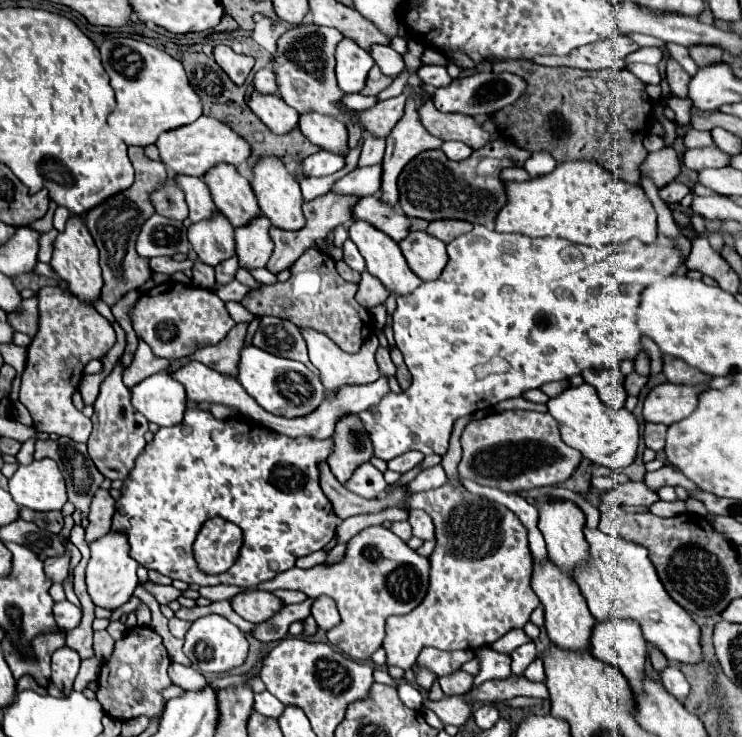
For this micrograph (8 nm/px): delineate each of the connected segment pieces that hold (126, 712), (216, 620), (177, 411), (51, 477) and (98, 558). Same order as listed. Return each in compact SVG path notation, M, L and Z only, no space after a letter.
M134 627L120 641L114 643L114 653L108 663L104 663L102 673L98 677L98 701L104 711L114 719L124 717L148 717L150 721L160 719L164 711L162 691L172 685L166 675L168 669L168 653L162 645L162 637L152 627Z
M216 613L196 619L184 637L184 655L192 661L192 667L200 673L224 673L232 667L238 667L244 663L246 653L248 641L244 633L226 617Z
M164 371L146 377L130 391L134 409L140 411L150 423L170 427L182 421L186 411L184 387L172 377L166 377Z
M54 459L32 461L30 465L20 465L10 479L12 499L34 511L62 509L66 503L66 481Z
M112 529L106 537L92 541L90 551L92 551L92 557L86 567L86 585L94 605L108 607L108 609L116 609L124 605L132 597L134 587L138 585L138 577L136 577L138 563L130 559L130 545L126 541L126 533Z

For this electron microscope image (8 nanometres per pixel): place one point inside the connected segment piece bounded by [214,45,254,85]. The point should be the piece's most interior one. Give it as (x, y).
(237, 66)

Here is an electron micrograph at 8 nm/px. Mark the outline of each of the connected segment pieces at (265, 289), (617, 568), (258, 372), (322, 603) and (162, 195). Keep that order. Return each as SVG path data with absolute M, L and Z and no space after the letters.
M310 247L292 267L290 279L274 285L260 285L250 289L242 299L242 305L252 315L274 315L292 321L300 327L312 327L328 335L342 351L358 353L364 339L372 335L374 323L370 311L356 303L356 283L344 281L334 265L334 259L316 247Z
M584 529L584 535L590 545L592 559L590 565L578 571L576 583L580 585L594 619L610 621L618 617L638 621L644 639L658 647L670 661L702 663L700 627L694 623L690 613L666 593L648 559L648 551L642 545L628 543L620 537L606 537L606 533L598 529Z
M254 345L242 347L238 361L238 381L246 389L246 393L266 411L282 417L302 417L312 413L324 399L326 389L318 375L310 373L306 365L300 361L276 357L266 353Z
M324 595L318 597L312 605L312 615L314 615L318 627L324 631L330 631L340 623L340 613L338 613L332 597L324 597Z
M170 173L168 183L162 189L158 189L158 191L152 193L152 201L154 201L154 207L156 207L158 215L184 221L188 217L188 207L186 207L182 191L174 185L172 177L174 175Z

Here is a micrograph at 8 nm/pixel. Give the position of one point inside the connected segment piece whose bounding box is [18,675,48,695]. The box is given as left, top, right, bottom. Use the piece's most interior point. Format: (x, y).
(26, 682)

